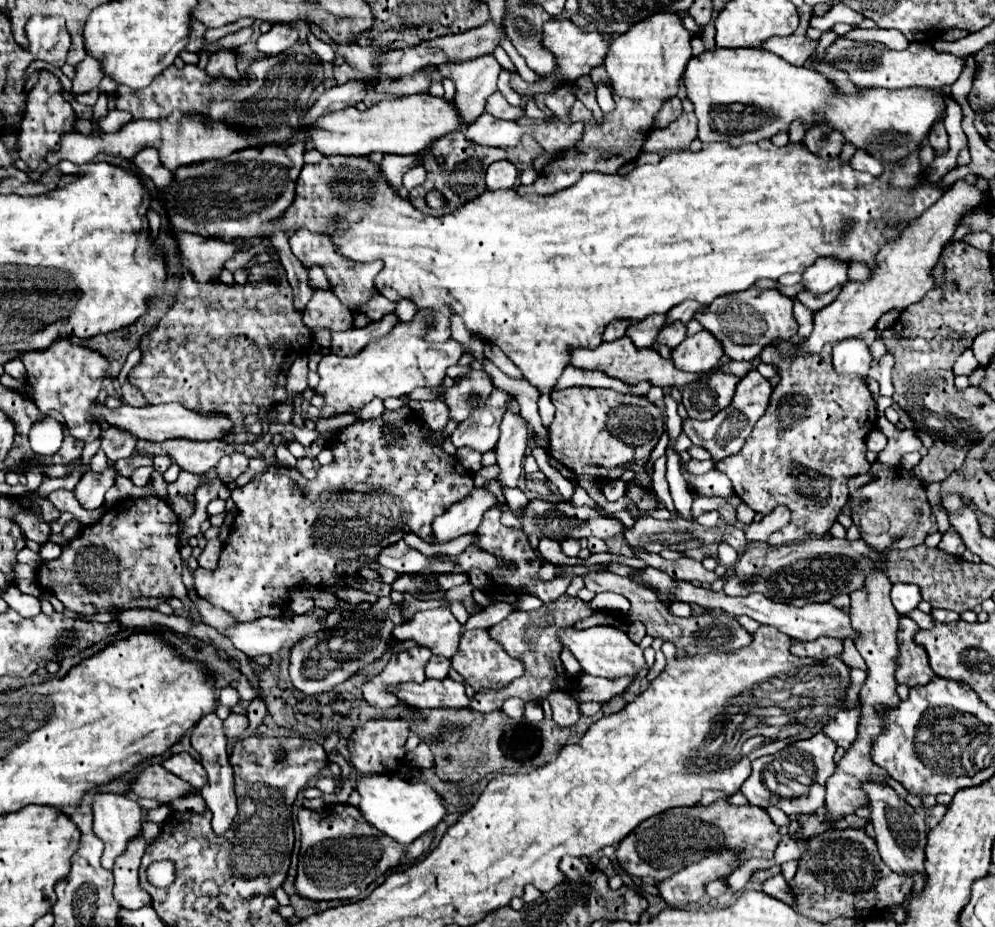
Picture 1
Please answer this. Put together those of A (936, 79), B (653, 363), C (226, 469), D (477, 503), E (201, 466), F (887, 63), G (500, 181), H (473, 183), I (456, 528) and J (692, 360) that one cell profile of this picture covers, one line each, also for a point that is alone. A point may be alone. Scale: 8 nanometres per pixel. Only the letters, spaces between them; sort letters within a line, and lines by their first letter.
A F
B
C
D I
E
G
H
J

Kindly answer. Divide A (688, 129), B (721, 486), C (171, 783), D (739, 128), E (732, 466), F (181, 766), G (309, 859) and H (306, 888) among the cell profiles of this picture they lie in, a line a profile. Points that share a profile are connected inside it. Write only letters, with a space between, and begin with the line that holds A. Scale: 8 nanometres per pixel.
A
B
C
D
E
F
G H

